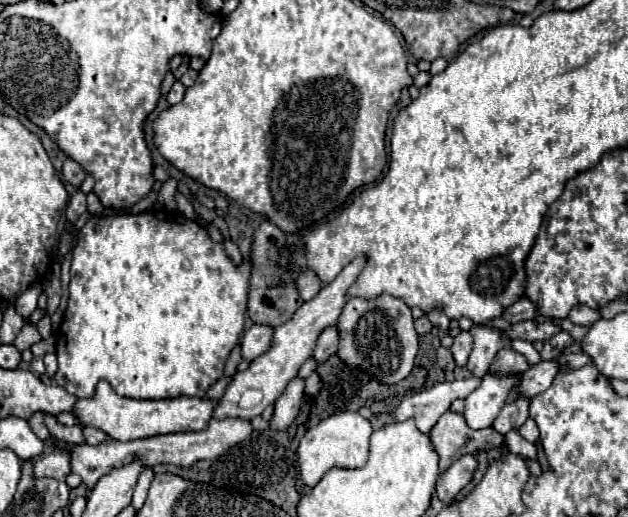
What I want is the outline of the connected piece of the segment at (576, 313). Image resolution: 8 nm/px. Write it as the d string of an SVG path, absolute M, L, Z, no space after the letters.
M576 305L572 311L570 311L570 321L574 323L574 325L582 325L582 327L588 327L588 325L592 325L594 321L598 321L602 315L600 315L600 311L596 311L596 309L590 309L588 305Z

